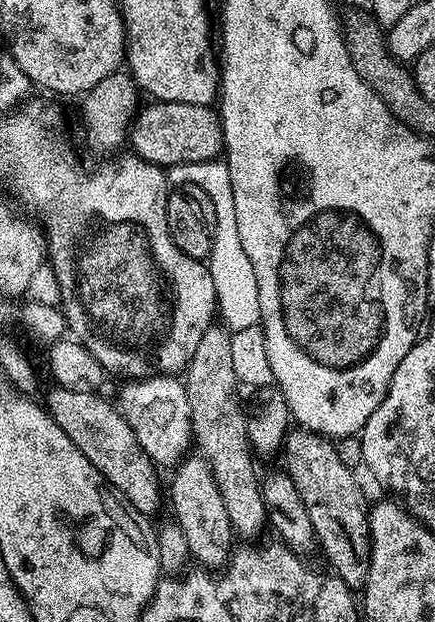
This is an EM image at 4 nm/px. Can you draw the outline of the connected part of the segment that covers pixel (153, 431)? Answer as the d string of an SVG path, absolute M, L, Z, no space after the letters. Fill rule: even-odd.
M154 374L135 377L124 383L127 384L119 391L117 406L129 429L133 429L133 437L137 437L141 449L145 449L156 468L178 467L190 452L187 450L193 447L189 397L184 380L175 375Z

